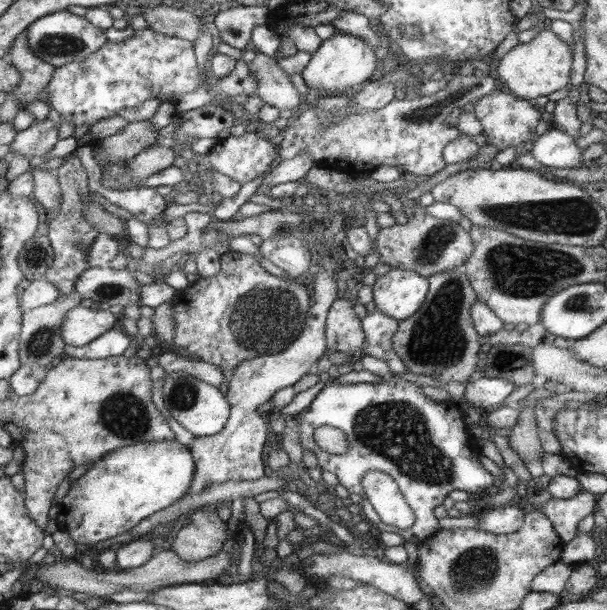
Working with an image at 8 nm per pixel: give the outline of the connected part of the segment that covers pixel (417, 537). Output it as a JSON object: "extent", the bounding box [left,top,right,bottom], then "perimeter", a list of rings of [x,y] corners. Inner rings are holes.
{"extent":[296,373,495,544],"perimeter":[[[394,373],[373,384],[337,384],[335,380],[329,379],[311,404],[296,416],[302,449],[311,450],[317,456],[318,466],[335,474],[338,483],[345,486],[349,493],[364,492],[361,481],[370,470],[378,470],[393,477],[416,518],[413,526],[409,527],[409,530],[405,529],[403,538],[416,544],[427,540],[440,529],[434,508],[441,505],[452,490],[479,492],[495,482],[493,474],[479,464],[477,450],[465,430],[467,424],[463,420],[460,404],[454,400],[433,401],[425,396],[421,384],[418,386],[417,383],[418,381],[411,382],[397,377]],[[325,425],[340,428],[347,435],[350,445],[345,454],[329,454],[315,442],[315,429]]]}

